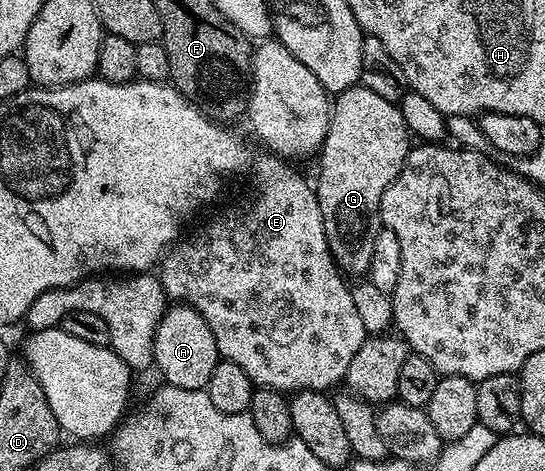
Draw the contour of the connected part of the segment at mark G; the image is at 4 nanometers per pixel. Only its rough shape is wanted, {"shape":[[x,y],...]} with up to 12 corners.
{"shape":[[334,94],[317,153],[335,264],[370,274],[381,195],[412,148],[400,106]]}

